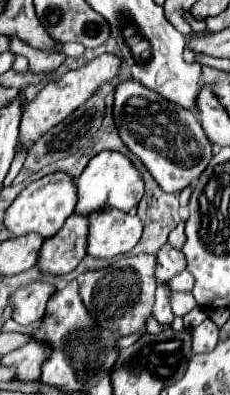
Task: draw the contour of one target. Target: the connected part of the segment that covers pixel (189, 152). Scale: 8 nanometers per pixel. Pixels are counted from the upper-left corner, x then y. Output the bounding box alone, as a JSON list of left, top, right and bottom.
[115,80,211,192]

